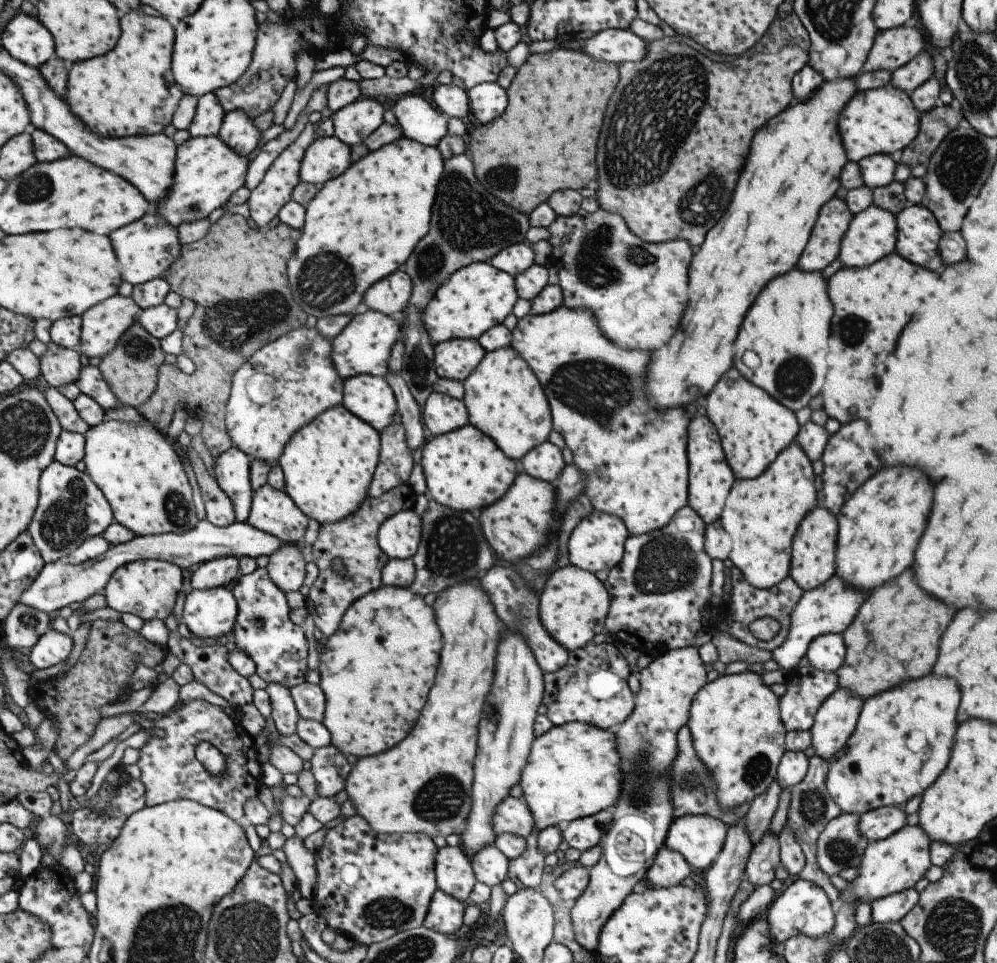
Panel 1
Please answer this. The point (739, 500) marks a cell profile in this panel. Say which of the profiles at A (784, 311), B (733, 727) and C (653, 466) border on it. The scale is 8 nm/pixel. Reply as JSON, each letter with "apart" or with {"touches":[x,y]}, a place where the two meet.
{"A":"apart","B":"apart","C":"apart"}

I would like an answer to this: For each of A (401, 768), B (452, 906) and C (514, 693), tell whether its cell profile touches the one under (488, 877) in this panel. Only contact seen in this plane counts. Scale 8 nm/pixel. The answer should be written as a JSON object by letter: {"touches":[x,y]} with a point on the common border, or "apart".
{"A":"apart","B":"apart","C":{"touches":[479,849]}}

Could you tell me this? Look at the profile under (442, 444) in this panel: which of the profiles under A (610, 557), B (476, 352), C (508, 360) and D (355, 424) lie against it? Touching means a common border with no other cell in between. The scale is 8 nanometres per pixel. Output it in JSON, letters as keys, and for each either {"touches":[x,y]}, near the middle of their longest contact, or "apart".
{"A":"apart","B":"apart","C":{"touches":[492,441]},"D":"apart"}

